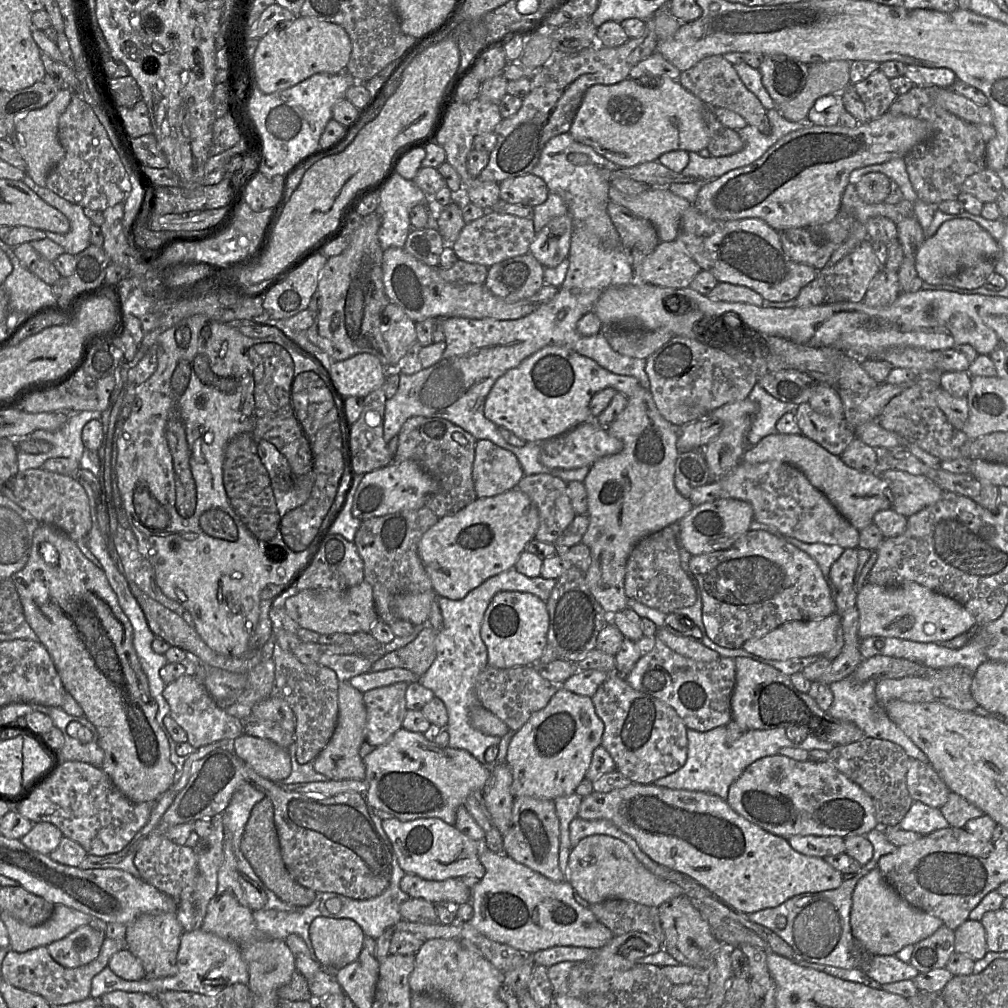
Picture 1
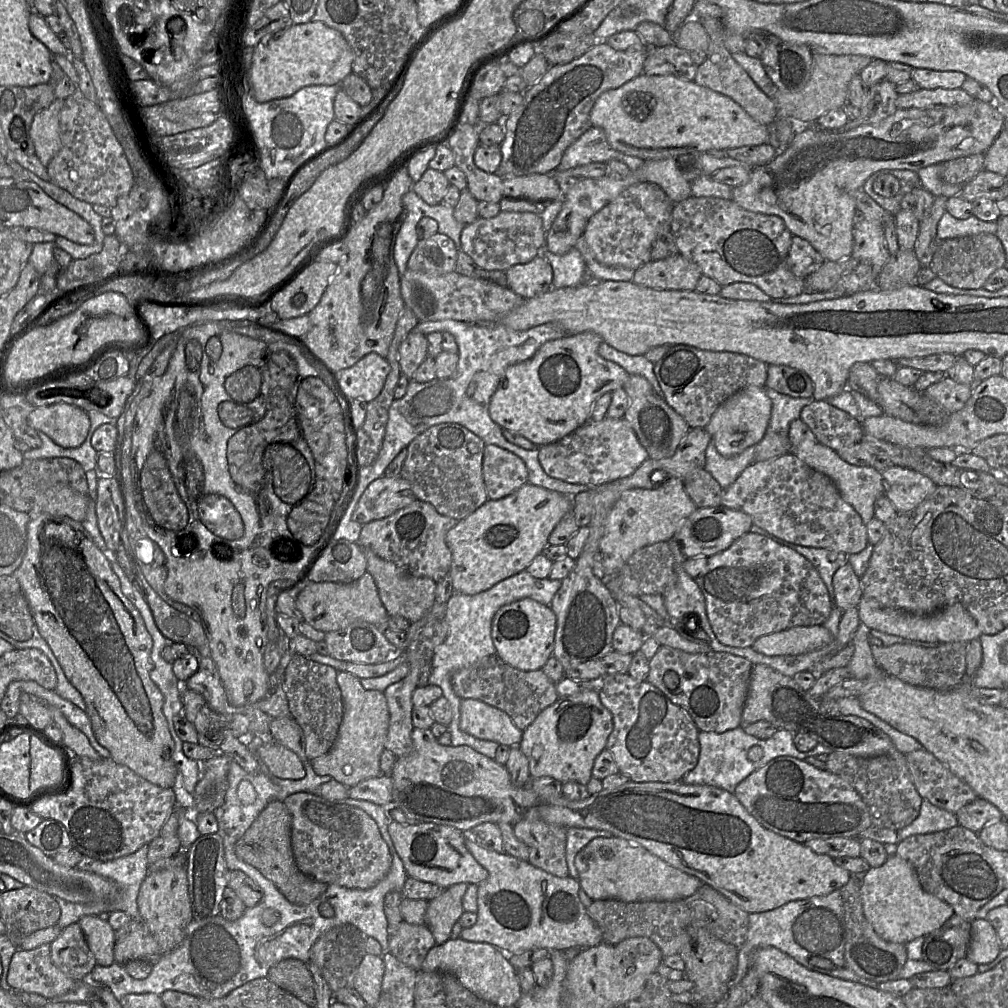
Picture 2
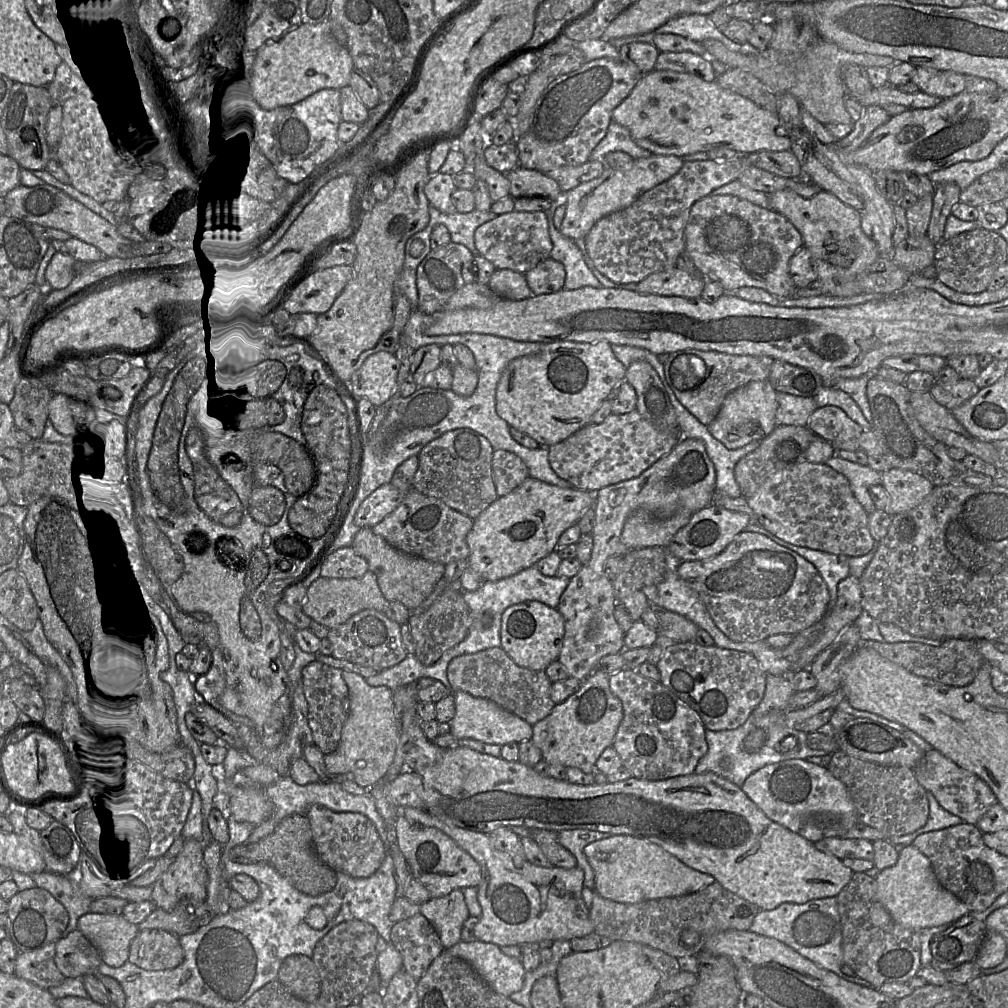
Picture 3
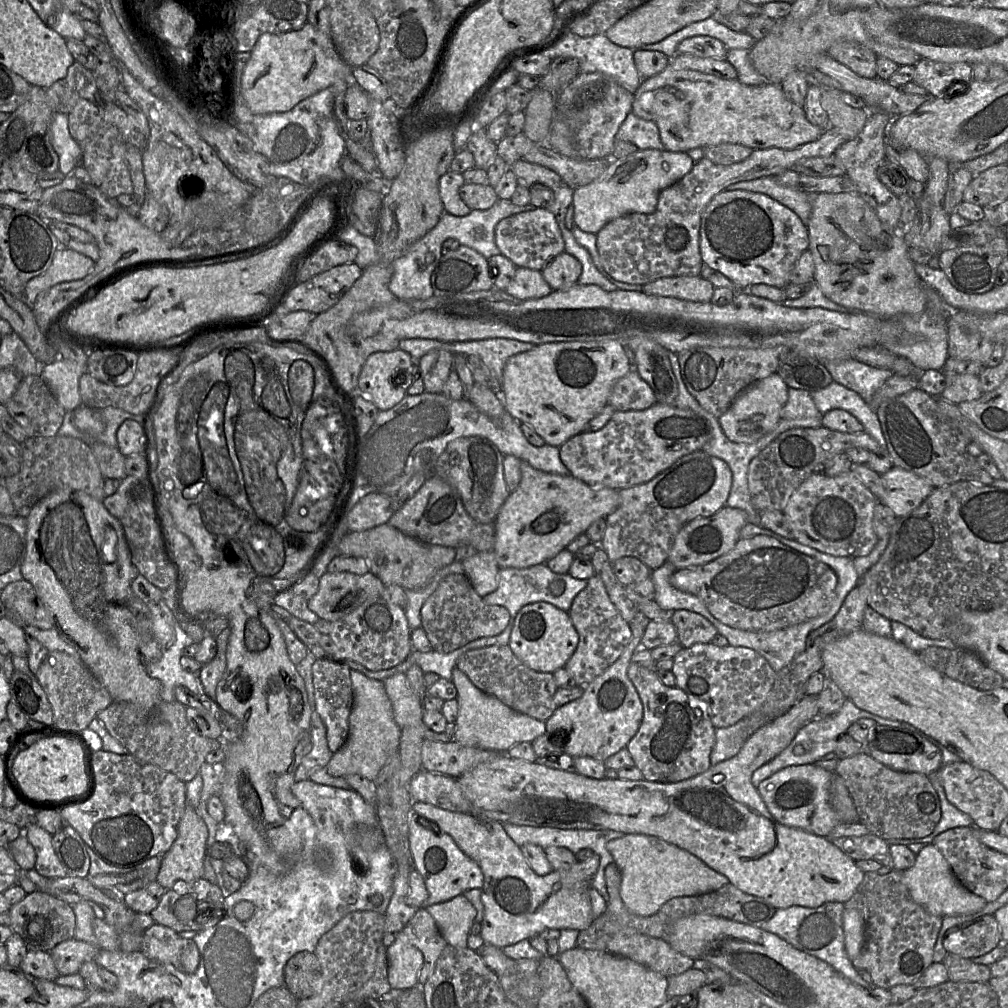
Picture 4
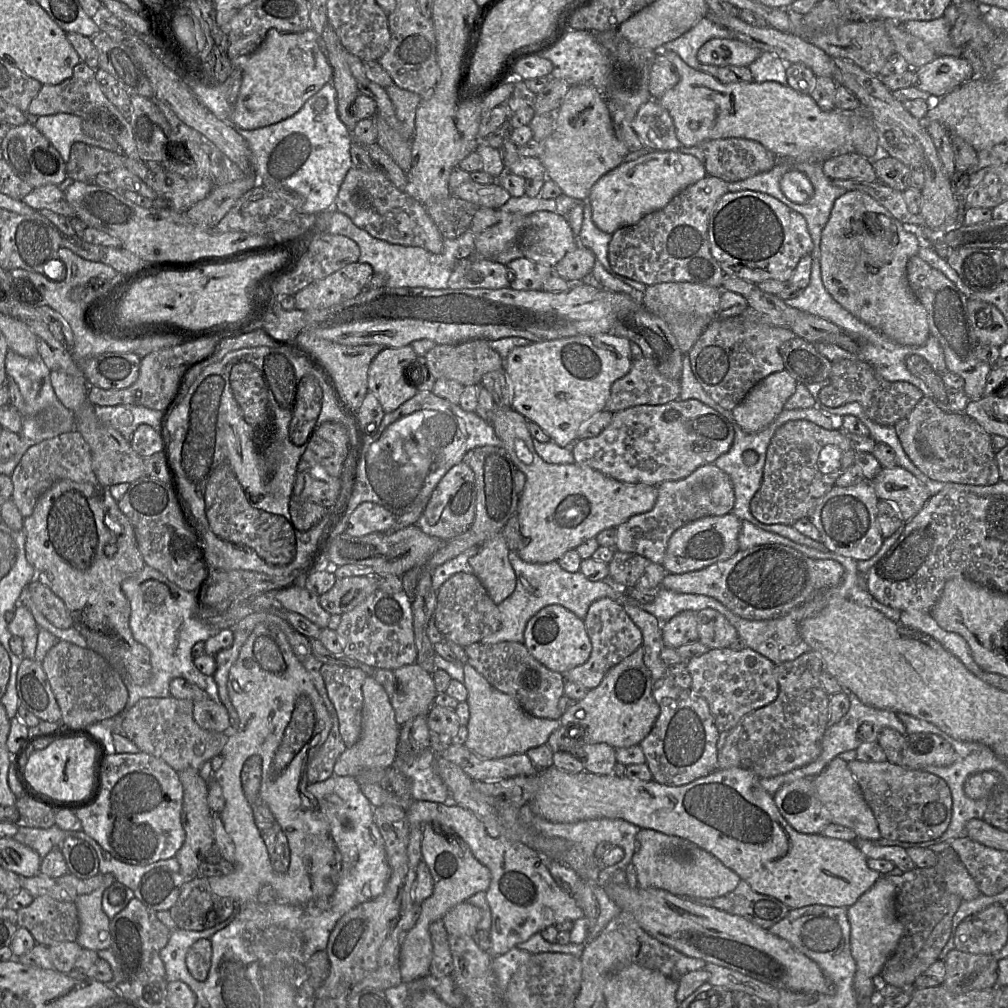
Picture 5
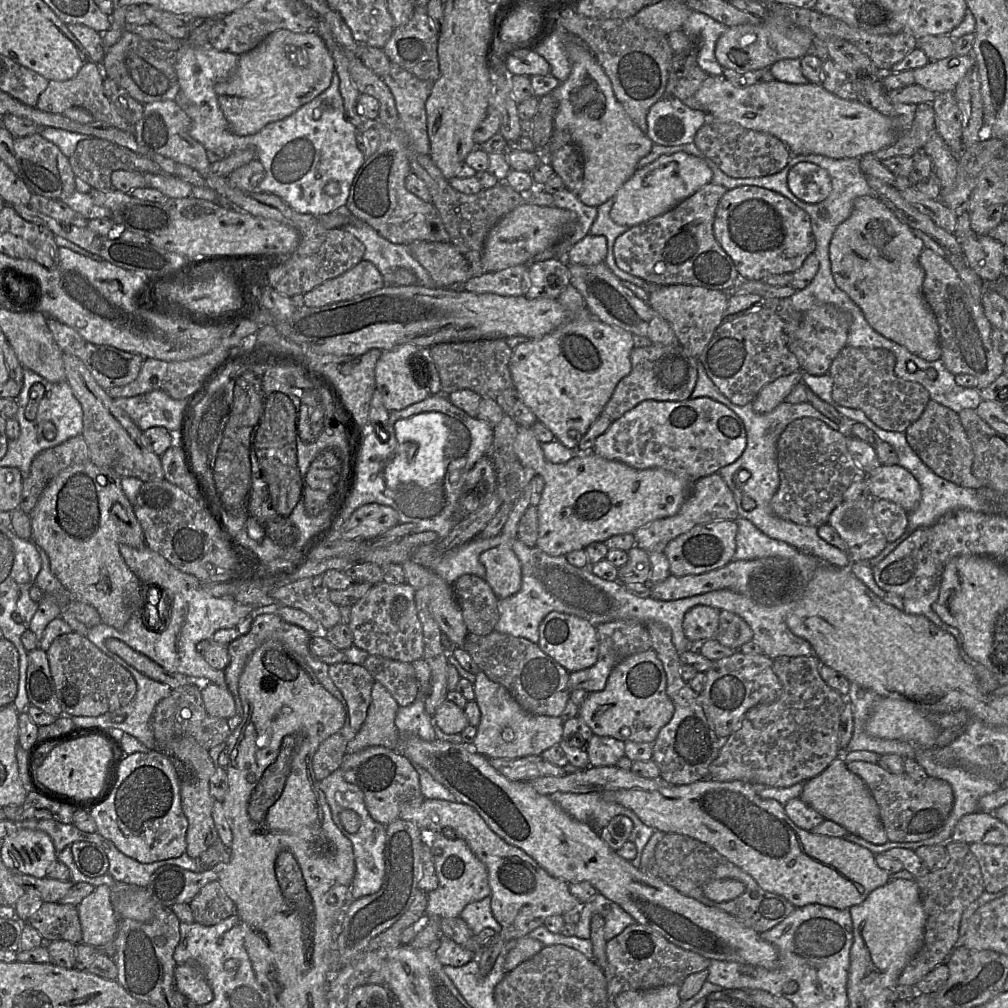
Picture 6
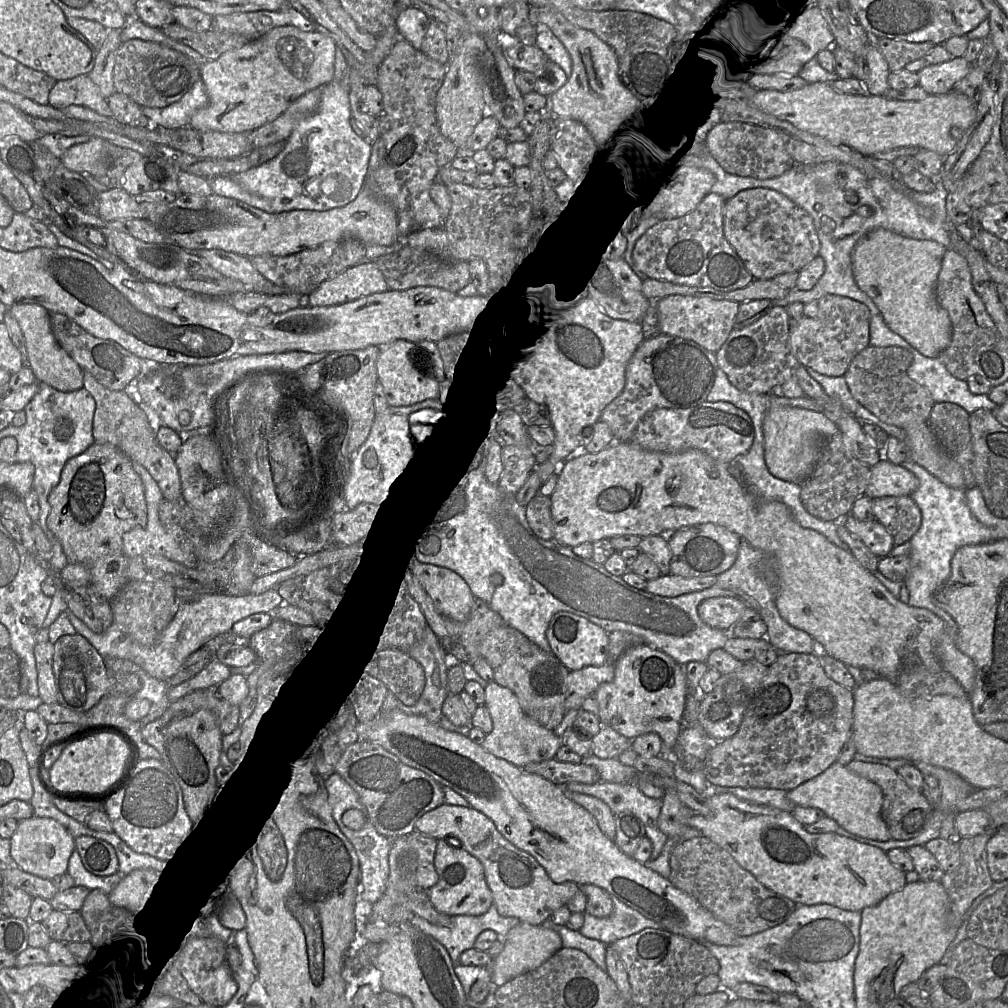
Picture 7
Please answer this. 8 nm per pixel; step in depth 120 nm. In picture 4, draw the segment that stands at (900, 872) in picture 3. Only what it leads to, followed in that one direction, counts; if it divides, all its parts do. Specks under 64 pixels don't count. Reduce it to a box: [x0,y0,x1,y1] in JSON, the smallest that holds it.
[902,845,987,917]

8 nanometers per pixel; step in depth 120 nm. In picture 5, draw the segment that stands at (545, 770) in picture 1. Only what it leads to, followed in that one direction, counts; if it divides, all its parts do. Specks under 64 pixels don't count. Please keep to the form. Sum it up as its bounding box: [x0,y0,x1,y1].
[559,645,660,749]

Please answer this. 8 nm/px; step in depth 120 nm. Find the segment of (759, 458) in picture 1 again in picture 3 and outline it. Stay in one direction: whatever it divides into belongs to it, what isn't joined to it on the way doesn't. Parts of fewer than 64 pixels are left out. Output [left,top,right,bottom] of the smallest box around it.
[825,455,882,515]

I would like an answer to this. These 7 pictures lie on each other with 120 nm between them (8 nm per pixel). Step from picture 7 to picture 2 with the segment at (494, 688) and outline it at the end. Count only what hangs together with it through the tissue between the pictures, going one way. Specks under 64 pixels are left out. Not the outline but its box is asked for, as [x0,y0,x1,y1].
[460,699,523,748]

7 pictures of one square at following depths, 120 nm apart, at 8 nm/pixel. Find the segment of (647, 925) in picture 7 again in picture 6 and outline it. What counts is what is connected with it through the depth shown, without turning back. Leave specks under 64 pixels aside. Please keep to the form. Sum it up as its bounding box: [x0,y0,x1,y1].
[576,892,636,941]

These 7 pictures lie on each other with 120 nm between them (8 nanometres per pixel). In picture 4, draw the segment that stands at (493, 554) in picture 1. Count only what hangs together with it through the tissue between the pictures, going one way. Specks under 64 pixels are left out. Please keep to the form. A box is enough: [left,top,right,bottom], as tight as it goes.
[493,462,619,568]

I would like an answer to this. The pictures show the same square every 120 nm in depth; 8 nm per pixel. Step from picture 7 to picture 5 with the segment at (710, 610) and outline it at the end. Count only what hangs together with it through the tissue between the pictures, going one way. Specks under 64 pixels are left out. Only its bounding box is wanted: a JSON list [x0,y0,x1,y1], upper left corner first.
[662,611,698,648]

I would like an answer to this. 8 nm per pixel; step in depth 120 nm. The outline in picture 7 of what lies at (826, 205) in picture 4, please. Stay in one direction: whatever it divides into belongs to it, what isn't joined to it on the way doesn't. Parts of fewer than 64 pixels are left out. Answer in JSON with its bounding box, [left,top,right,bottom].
[851,228,952,358]

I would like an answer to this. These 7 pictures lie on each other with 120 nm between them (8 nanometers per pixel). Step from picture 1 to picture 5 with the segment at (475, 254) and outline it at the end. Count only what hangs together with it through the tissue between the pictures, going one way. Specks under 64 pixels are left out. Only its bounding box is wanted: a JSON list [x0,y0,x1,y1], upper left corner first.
[518,211,577,267]

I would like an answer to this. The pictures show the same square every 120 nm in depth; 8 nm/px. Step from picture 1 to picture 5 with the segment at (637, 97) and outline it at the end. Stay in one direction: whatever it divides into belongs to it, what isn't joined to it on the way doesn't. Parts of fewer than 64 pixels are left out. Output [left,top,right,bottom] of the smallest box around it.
[653,51,853,158]

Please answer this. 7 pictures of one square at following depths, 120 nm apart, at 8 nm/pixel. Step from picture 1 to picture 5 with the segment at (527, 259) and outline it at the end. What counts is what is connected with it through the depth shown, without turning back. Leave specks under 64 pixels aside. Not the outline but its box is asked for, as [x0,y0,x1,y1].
[554,238,595,284]

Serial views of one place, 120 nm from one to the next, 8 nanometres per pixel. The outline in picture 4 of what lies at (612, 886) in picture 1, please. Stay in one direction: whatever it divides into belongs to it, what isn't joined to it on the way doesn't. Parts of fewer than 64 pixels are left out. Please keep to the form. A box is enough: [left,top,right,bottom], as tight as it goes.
[606,834,730,916]

